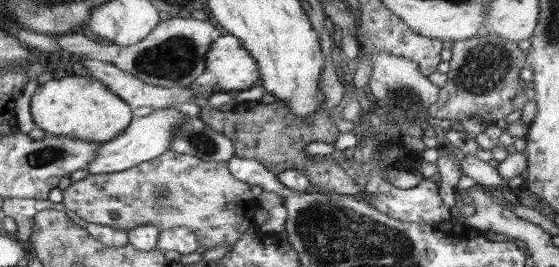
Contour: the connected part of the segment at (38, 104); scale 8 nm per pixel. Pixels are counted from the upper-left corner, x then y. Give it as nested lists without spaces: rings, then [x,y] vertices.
[[[66,75],[57,79],[44,77],[34,90],[30,112],[37,126],[51,135],[95,143],[114,140],[131,126],[133,108],[100,79],[90,75]]]

